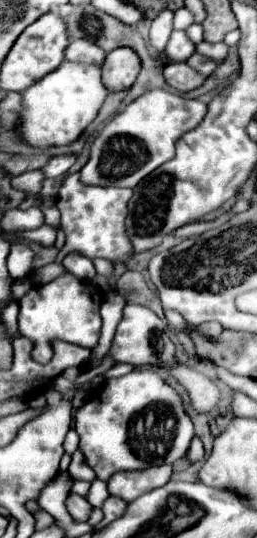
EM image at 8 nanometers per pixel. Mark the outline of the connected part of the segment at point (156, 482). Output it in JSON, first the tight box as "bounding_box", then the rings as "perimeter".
{"bounding_box":[107,466,173,502],"perimeter":[[[151,466],[145,470],[133,470],[133,472],[117,472],[109,478],[107,490],[111,496],[123,498],[125,502],[131,502],[139,498],[141,494],[163,486],[171,478],[173,468],[163,466]]]}

